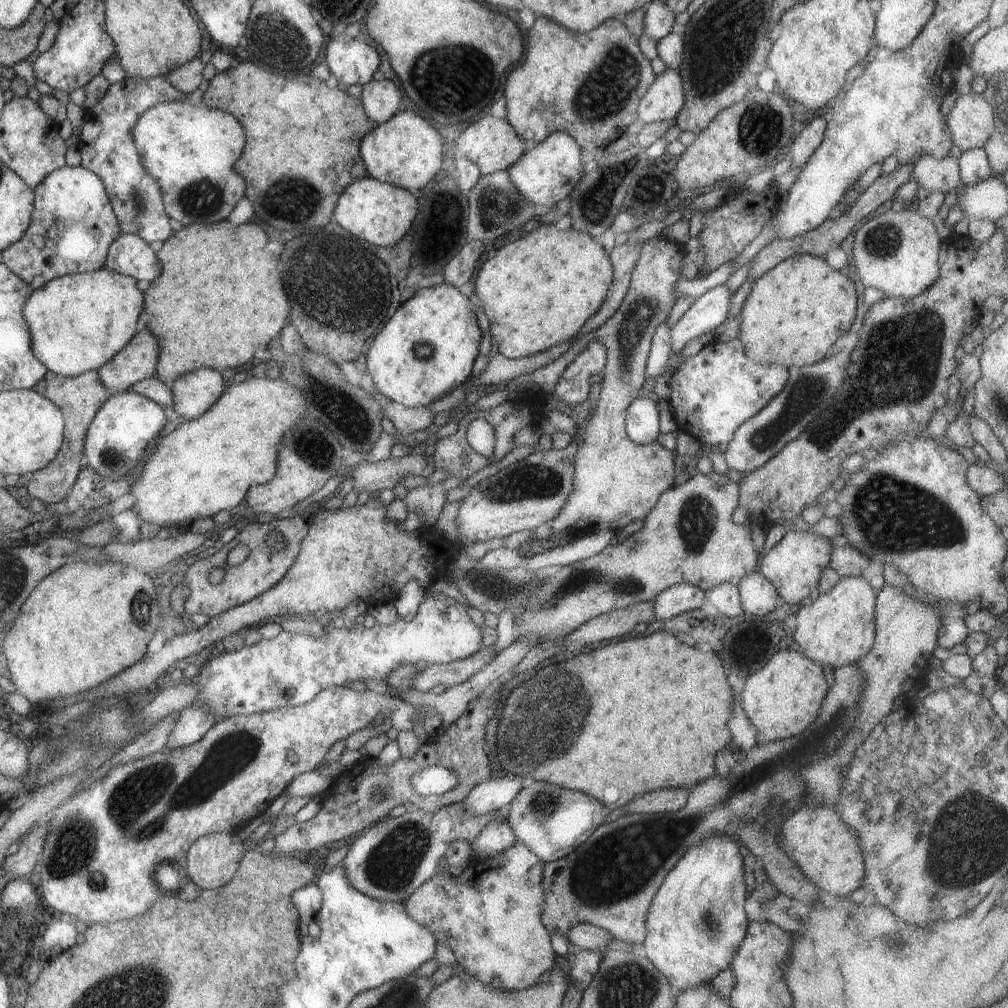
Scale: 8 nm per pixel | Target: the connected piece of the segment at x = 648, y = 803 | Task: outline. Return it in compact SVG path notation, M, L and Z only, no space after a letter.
M665 788L642 794L625 805L625 813L664 813L679 810L688 797L687 788Z

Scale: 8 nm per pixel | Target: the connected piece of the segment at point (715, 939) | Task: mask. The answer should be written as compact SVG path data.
M711 834L689 846L679 862L667 872L659 890L653 896L645 919L645 938L642 942L647 960L667 978L674 992L695 988L710 982L719 972L730 968L733 955L745 936L748 920L744 912L748 895L743 883L741 856L734 839L723 834Z

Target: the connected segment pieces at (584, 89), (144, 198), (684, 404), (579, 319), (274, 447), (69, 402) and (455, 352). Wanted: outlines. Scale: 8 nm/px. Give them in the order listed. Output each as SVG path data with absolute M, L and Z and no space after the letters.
M621 17L604 20L597 28L584 33L569 32L569 29L561 28L559 24L555 24L555 22L547 20L547 18L535 18L535 24L527 32L525 60L523 60L523 64L519 64L517 68L513 68L509 72L509 76L507 76L507 80L505 81L504 98L506 100L506 115L504 118L513 127L513 130L517 132L519 138L531 140L531 142L541 142L553 132L565 131L579 145L584 166L590 166L595 154L609 138L614 138L616 135L623 133L629 124L637 120L637 105L639 104L639 100L647 92L647 88L653 84L655 77L656 74L652 70L650 61L639 50L637 38L627 32Z
M156 76L151 78L141 77L125 77L123 80L118 80L113 84L110 84L105 92L105 96L94 106L99 108L97 112L95 110L88 109L89 114L95 114L91 116L89 120L85 118L85 124L82 124L81 134L81 152L80 152L80 165L87 170L93 172L101 179L109 204L113 209L113 214L119 222L119 230L121 233L133 233L139 236L141 240L145 242L163 242L167 240L173 233L171 226L169 225L169 217L165 214L163 200L161 198L161 190L157 186L157 182L147 174L147 170L143 168L141 164L141 158L137 154L135 144L133 142L133 136L131 136L131 130L135 126L135 122L139 120L139 116L155 106L155 104L161 104L161 102L183 102L186 101L186 93L173 88L164 76Z
M736 336L722 342L717 339L707 342L693 356L687 356L673 371L670 378L669 406L677 421L679 432L685 432L700 444L715 446L721 442L733 440L733 433L744 420L759 412L785 386L788 379L788 369L779 364L761 365L745 356L743 344Z
M554 224L553 226L539 226L539 228L533 230L529 236L517 238L515 242L509 242L509 244L501 246L501 248L493 254L493 258L489 258L489 260L485 260L485 262L481 264L481 268L479 268L477 276L475 276L474 291L477 292L479 300L483 303L484 313L489 321L490 340L497 344L497 353L508 359L516 359L535 354L536 352L549 350L549 348L553 348L556 344L570 341L580 332L581 328L587 324L587 318L599 310L599 306L601 306L601 302L603 302L603 298L605 298L605 294L607 294L607 289L613 280L613 270L608 254L603 250L603 246L595 242L591 237L592 236L587 234L587 232L573 228L561 230L557 229Z
M248 376L240 383L229 382L223 394L201 416L183 420L172 432L157 441L157 446L144 460L140 474L129 488L129 494L135 498L131 510L142 522L159 527L179 526L184 530L197 518L212 517L219 510L235 508L246 498L248 488L265 484L275 476L277 450L281 448L279 440L283 432L295 424L303 410L303 394L285 380Z
M96 370L85 371L73 377L65 377L46 371L43 378L33 386L33 390L51 400L61 410L64 418L63 442L57 456L45 468L32 472L30 480L24 484L22 490L23 493L28 493L29 496L41 500L46 505L59 502L69 494L69 488L73 486L79 470L82 469L79 460L84 455L85 433L97 410L101 408L105 399L109 398L109 392L101 384Z
M443 282L415 289L372 342L367 372L376 390L389 400L411 408L428 406L468 380L480 341L476 307L457 287Z

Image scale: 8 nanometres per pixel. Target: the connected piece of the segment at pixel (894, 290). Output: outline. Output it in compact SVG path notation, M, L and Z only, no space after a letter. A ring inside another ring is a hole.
M886 210L869 216L855 232L853 264L863 286L881 290L885 297L911 298L929 288L939 278L938 252L941 246L938 232L931 220L916 210L899 212Z

